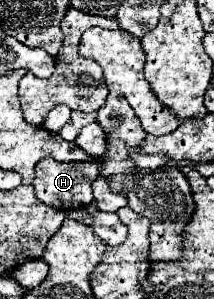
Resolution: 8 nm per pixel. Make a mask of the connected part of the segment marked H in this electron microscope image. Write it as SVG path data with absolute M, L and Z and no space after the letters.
M43 158L37 168L37 178L33 180L33 188L35 188L35 196L53 208L59 210L71 210L71 208L79 208L79 206L87 206L93 200L91 194L91 184L99 178L99 166L95 162L55 162L51 158Z

